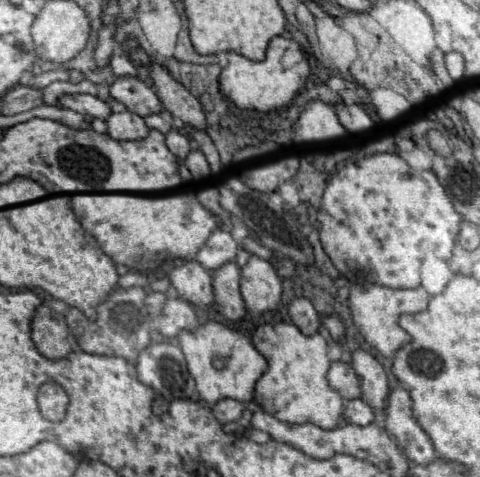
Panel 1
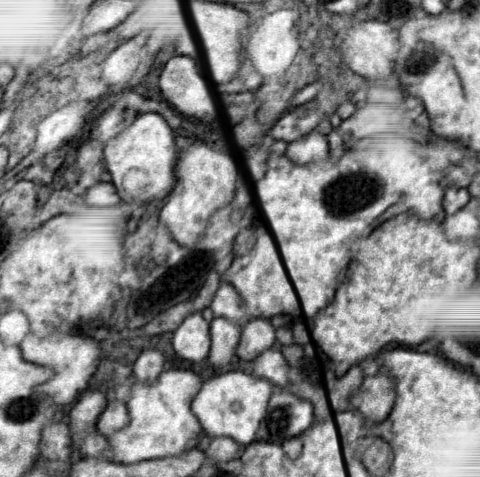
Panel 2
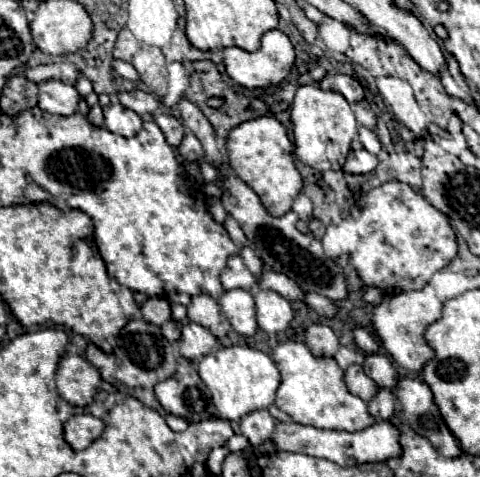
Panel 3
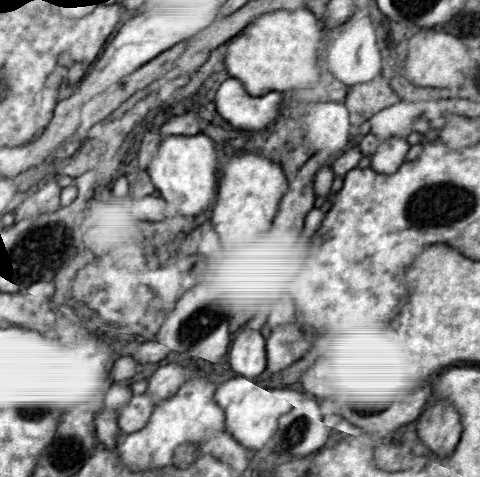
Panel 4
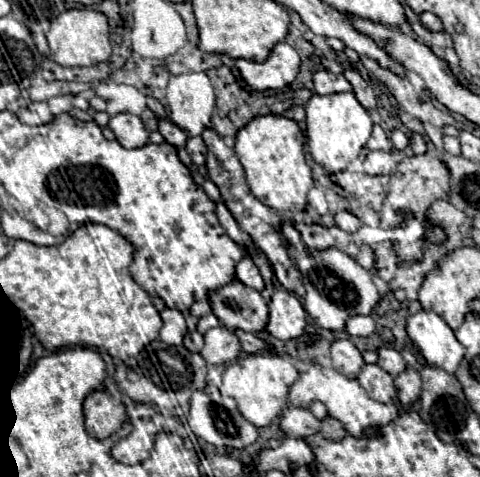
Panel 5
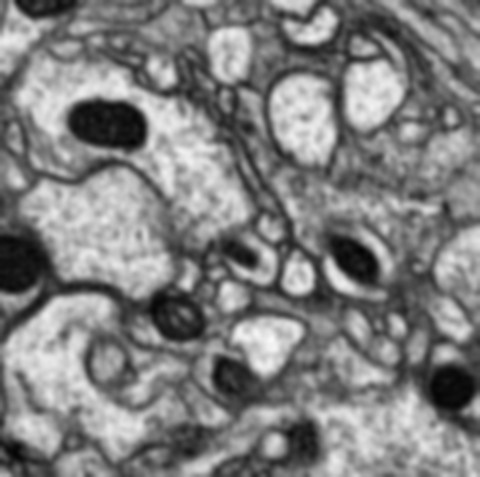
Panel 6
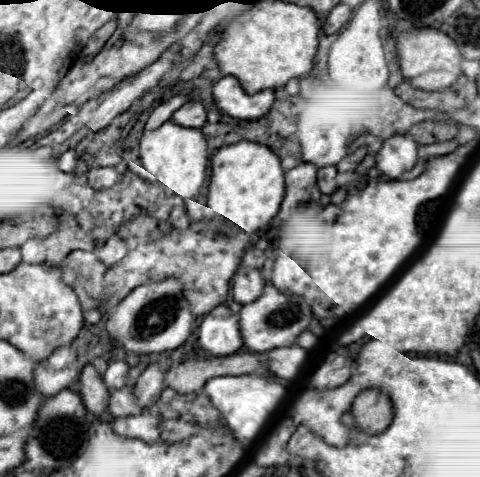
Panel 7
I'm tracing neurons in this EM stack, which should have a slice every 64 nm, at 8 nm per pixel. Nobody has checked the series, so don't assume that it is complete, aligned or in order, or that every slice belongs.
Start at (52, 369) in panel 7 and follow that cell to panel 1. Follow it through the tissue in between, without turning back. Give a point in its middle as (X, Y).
(376, 310)

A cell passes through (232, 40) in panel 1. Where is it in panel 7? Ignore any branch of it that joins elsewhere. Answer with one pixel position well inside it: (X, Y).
(271, 42)

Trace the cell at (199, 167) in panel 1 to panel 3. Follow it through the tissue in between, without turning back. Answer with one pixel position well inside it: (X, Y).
(191, 149)

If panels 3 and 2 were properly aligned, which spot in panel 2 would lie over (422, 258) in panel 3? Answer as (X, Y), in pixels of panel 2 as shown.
(35, 297)

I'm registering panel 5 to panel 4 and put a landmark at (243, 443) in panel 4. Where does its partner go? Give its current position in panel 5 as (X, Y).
(272, 423)

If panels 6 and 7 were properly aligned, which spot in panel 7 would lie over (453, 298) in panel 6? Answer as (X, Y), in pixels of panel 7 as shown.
(59, 345)

